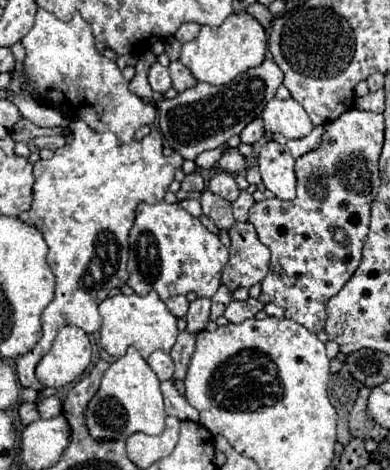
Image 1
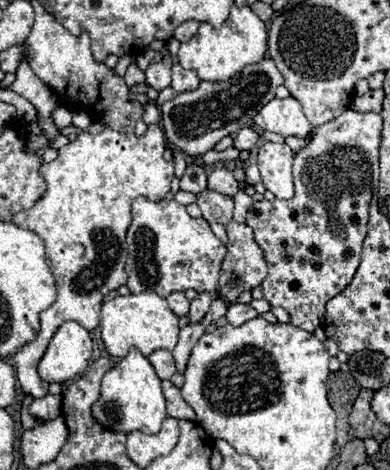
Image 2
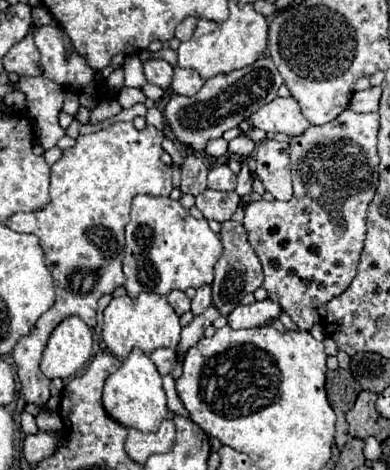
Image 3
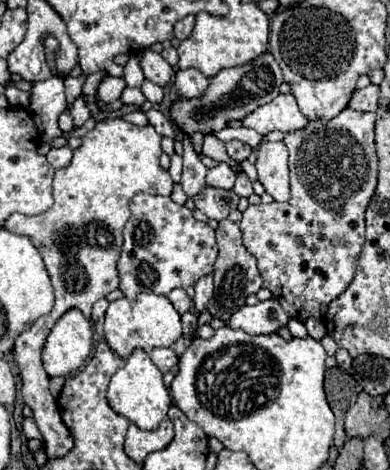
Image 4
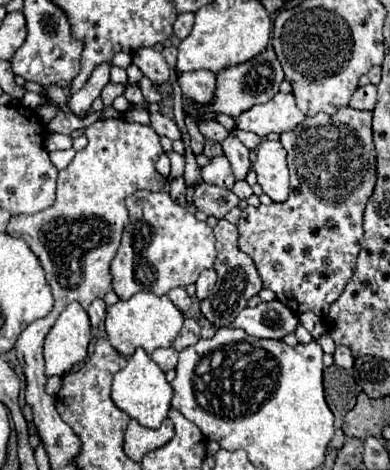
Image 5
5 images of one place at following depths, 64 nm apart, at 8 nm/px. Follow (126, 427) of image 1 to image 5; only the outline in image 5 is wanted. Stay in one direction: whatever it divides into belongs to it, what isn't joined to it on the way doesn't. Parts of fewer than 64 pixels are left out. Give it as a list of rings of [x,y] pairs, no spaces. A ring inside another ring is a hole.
[[[136,348],[134,356],[130,356],[126,368],[122,368],[120,372],[114,374],[110,398],[122,412],[126,412],[130,418],[138,420],[142,426],[158,428],[170,410],[172,388],[166,382],[164,372],[158,368],[158,364],[142,348]]]

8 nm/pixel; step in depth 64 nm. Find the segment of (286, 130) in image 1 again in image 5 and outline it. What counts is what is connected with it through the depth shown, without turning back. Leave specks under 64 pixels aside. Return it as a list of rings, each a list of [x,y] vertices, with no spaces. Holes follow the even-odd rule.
[[[278,92],[270,102],[258,104],[256,108],[250,108],[248,112],[234,118],[236,126],[240,130],[256,132],[260,138],[264,138],[270,132],[290,132],[304,120],[304,114],[298,110],[292,94]]]

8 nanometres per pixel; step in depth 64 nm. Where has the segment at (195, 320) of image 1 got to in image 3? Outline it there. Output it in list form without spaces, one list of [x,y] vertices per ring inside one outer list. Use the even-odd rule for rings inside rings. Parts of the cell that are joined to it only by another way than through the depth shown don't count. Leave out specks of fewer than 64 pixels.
[[[204,286],[204,288],[198,288],[196,290],[196,296],[192,298],[192,314],[194,316],[198,316],[198,314],[202,314],[208,306],[212,304],[212,288],[210,286]]]

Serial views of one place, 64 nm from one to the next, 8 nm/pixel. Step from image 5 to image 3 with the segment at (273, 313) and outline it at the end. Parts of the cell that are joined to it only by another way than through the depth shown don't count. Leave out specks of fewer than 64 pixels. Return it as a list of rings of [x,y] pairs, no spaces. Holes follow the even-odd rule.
[[[262,300],[254,302],[250,306],[238,304],[230,314],[228,314],[228,324],[232,328],[254,328],[260,324],[266,324],[270,318],[276,318],[280,314],[280,306],[272,300]]]

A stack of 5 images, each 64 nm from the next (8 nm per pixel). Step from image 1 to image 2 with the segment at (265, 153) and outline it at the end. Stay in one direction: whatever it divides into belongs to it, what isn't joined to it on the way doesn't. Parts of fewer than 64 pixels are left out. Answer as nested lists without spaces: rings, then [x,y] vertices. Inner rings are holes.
[[[264,142],[258,150],[258,170],[262,182],[280,200],[290,200],[294,196],[292,158],[294,154],[288,144]]]

